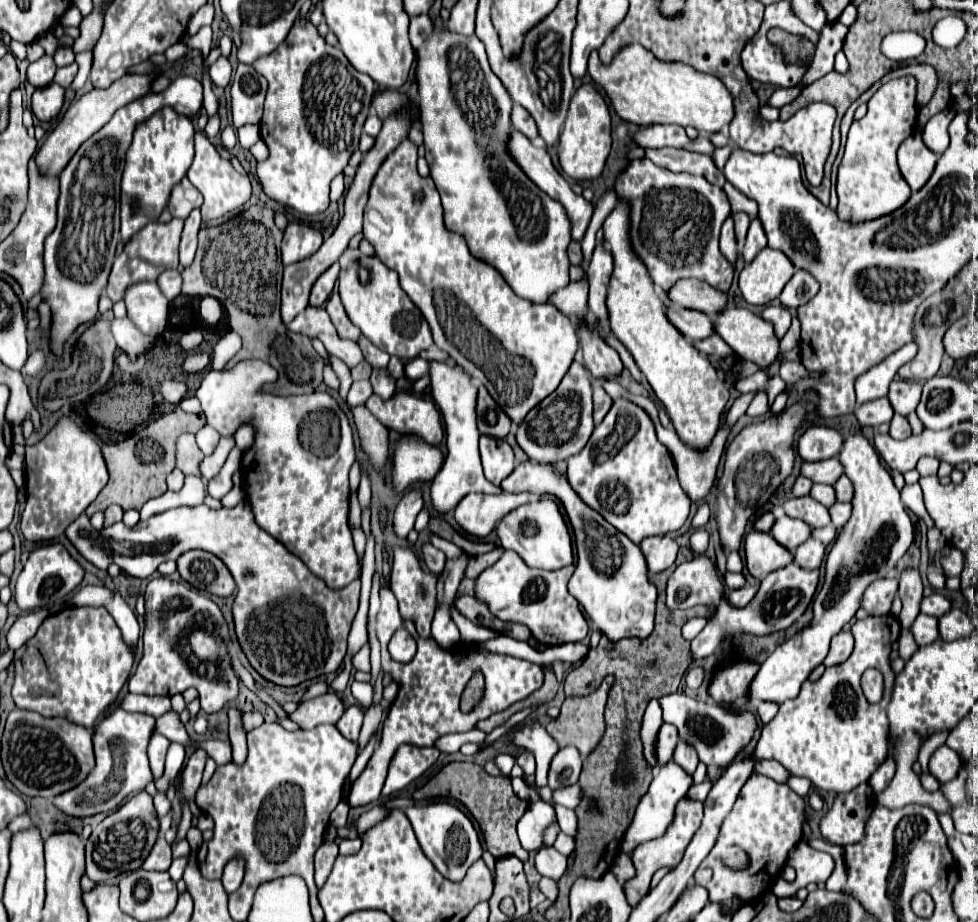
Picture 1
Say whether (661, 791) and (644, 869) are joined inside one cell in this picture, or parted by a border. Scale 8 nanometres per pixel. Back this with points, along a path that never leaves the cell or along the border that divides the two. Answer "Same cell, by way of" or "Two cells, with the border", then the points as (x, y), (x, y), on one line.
Two cells, with the border (630, 855), (638, 845), (664, 836), (667, 828), (674, 822), (675, 808), (682, 799), (686, 798)

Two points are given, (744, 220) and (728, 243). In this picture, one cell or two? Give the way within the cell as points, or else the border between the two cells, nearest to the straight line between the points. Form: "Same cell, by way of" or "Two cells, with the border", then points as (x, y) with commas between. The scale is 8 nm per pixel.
Two cells, with the border (731, 217), (735, 225), (736, 239), (738, 240), (740, 249)

